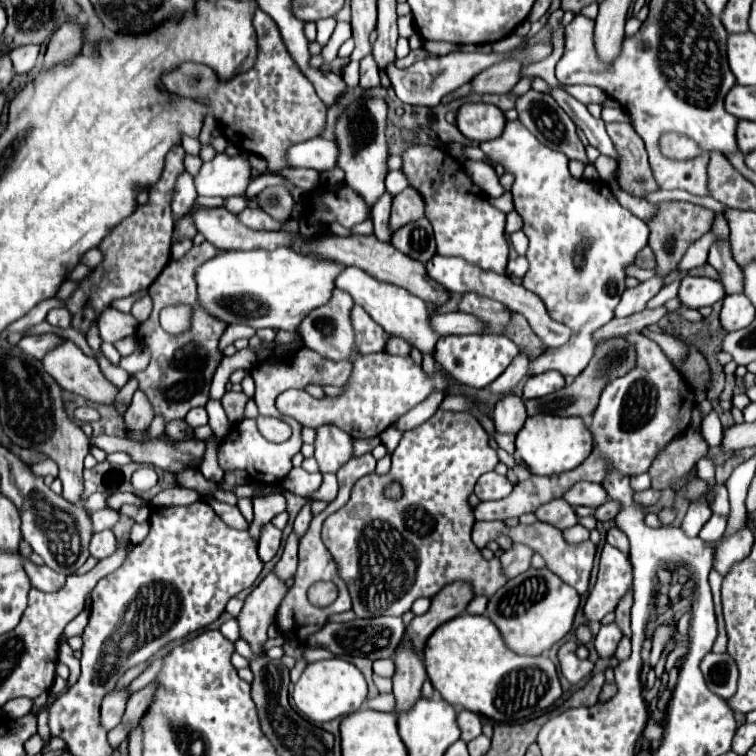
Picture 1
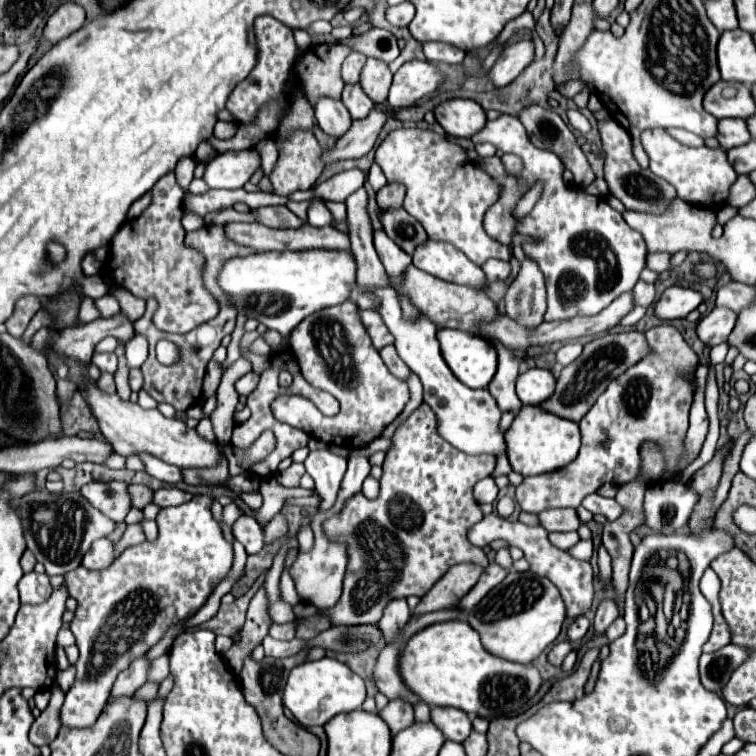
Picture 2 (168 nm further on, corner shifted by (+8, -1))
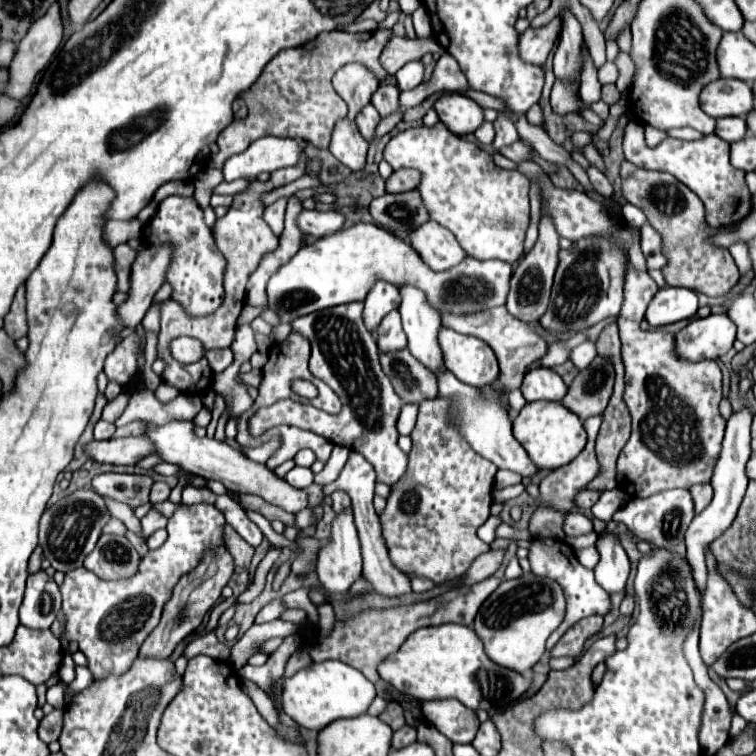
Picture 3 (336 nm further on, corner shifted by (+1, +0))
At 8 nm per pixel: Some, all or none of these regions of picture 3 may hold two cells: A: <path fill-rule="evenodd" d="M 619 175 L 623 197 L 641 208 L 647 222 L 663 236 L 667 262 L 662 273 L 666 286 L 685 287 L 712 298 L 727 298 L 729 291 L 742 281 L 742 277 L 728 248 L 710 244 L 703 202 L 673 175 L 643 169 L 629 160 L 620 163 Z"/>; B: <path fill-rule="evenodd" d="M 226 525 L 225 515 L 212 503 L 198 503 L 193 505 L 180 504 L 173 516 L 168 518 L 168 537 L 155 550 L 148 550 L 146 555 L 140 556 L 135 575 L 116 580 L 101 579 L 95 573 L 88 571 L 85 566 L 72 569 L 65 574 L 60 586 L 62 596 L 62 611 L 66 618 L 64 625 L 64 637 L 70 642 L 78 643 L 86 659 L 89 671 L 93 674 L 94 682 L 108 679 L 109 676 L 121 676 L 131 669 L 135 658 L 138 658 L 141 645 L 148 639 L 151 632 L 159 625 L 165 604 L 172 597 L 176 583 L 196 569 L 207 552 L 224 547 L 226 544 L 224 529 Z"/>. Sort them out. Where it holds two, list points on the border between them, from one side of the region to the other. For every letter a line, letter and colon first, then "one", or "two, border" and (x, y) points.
A: one
B: one

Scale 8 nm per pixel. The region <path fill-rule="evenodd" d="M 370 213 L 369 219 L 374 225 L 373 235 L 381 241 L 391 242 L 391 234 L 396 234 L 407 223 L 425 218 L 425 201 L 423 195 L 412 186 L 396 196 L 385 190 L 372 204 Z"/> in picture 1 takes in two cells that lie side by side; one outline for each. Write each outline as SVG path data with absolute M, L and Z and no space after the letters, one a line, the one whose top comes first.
M409 186L399 195L393 196L391 217L389 219L389 234L396 234L396 231L403 229L407 223L419 221L425 218L425 201L420 192Z
M385 190L383 195L372 204L369 219L374 225L373 235L381 241L391 242L391 234L389 234L389 219L391 217L391 207L393 202L393 195L391 192Z

